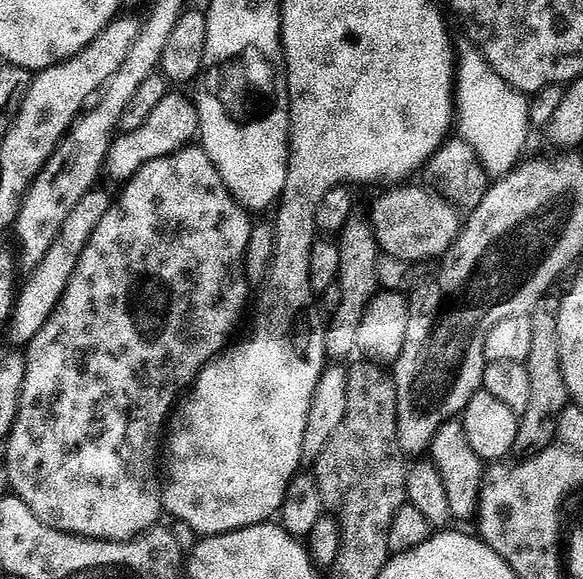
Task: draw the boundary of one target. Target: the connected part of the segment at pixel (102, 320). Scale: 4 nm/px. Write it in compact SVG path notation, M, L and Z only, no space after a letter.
M189 146L170 156L150 160L132 175L123 185L124 193L113 203L111 210L98 222L98 230L90 238L82 258L66 286L60 305L51 318L27 346L24 361L26 378L22 386L20 402L56 402L56 432L84 432L84 482L66 484L62 490L52 490L46 496L46 508L39 512L34 506L27 508L46 526L59 532L70 532L89 540L134 540L145 532L152 531L165 515L162 495L162 472L156 469L156 459L162 456L162 437L170 420L170 413L177 407L182 394L196 383L196 378L211 360L229 347L232 331L248 304L248 276L244 273L244 259L248 256L248 243L252 240L252 224L249 213L241 208L232 196L214 162L200 146Z

